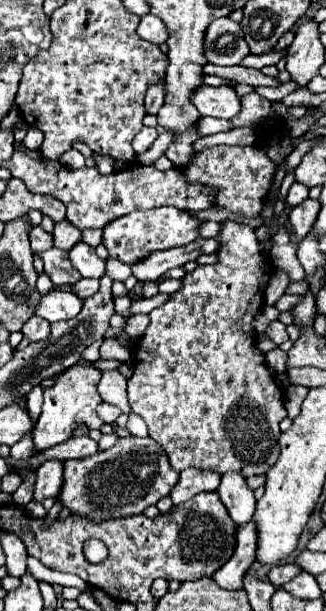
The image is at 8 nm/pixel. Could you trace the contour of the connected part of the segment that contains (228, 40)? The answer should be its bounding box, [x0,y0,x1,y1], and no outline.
[206,18,250,66]

